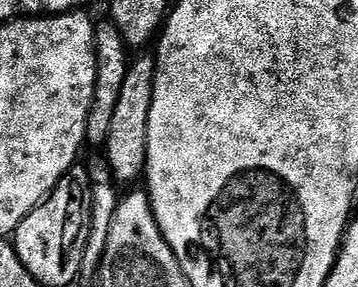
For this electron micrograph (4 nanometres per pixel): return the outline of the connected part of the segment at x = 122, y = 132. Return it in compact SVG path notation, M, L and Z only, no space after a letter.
M152 54L141 55L130 62L127 77L123 77L123 86L115 105L111 120L111 130L107 132L107 141L103 148L105 160L113 174L113 181L118 185L133 183L145 174L147 161L147 125L151 121L151 101L155 97L156 58Z

